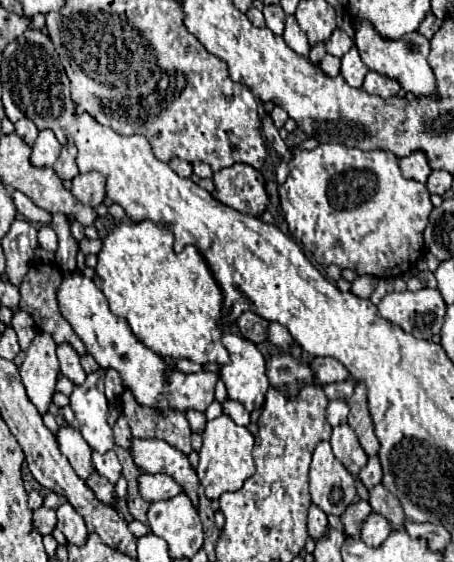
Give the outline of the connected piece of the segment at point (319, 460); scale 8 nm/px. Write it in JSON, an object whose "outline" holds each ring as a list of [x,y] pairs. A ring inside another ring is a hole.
{"outline":[[[321,442],[315,448],[309,472],[309,492],[313,504],[333,516],[341,516],[357,494],[353,476],[333,456],[329,442]]]}

